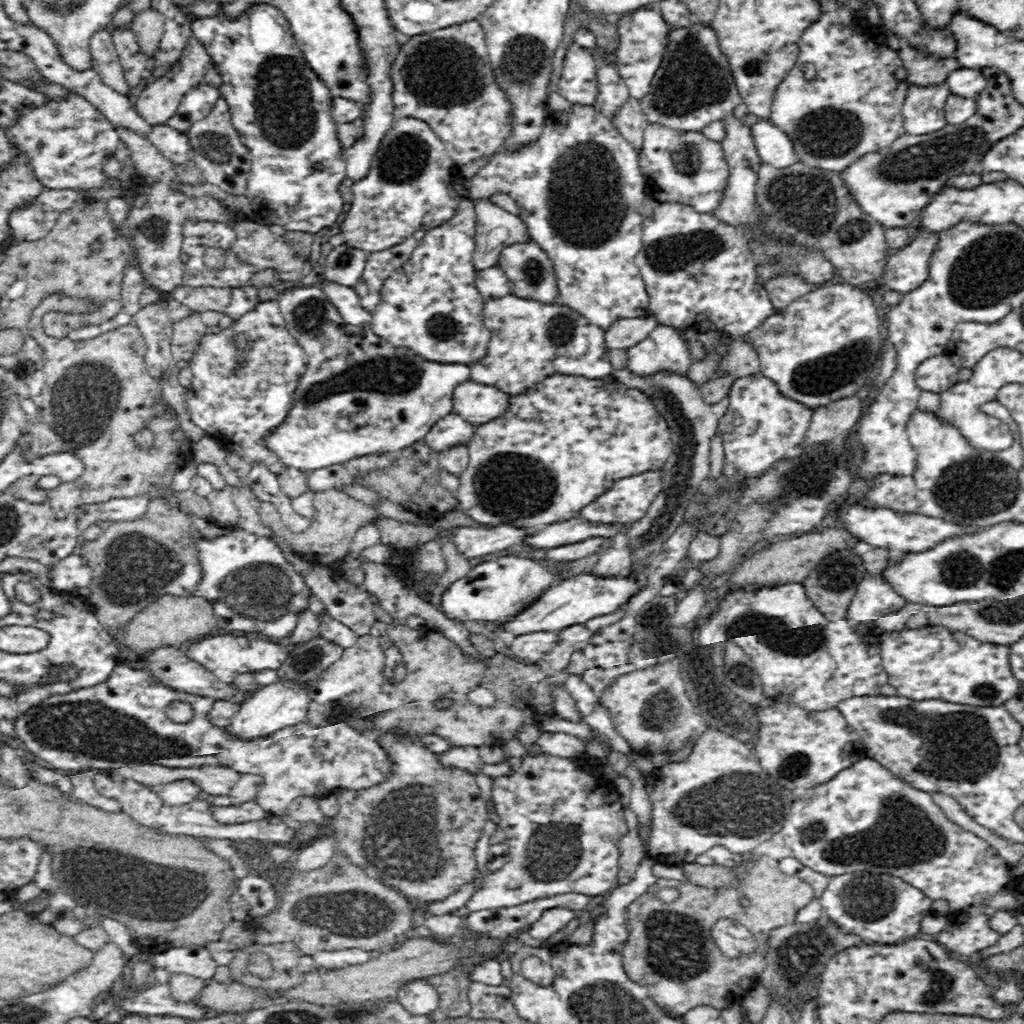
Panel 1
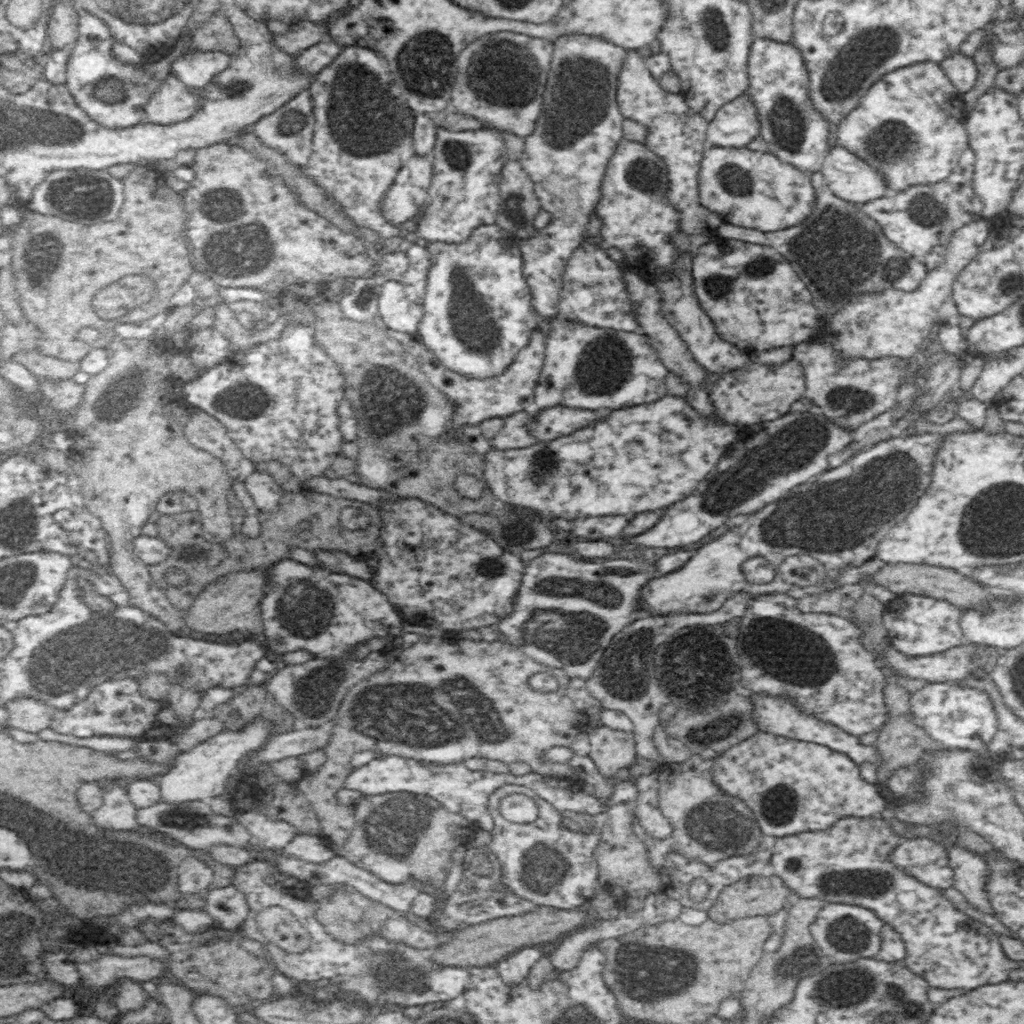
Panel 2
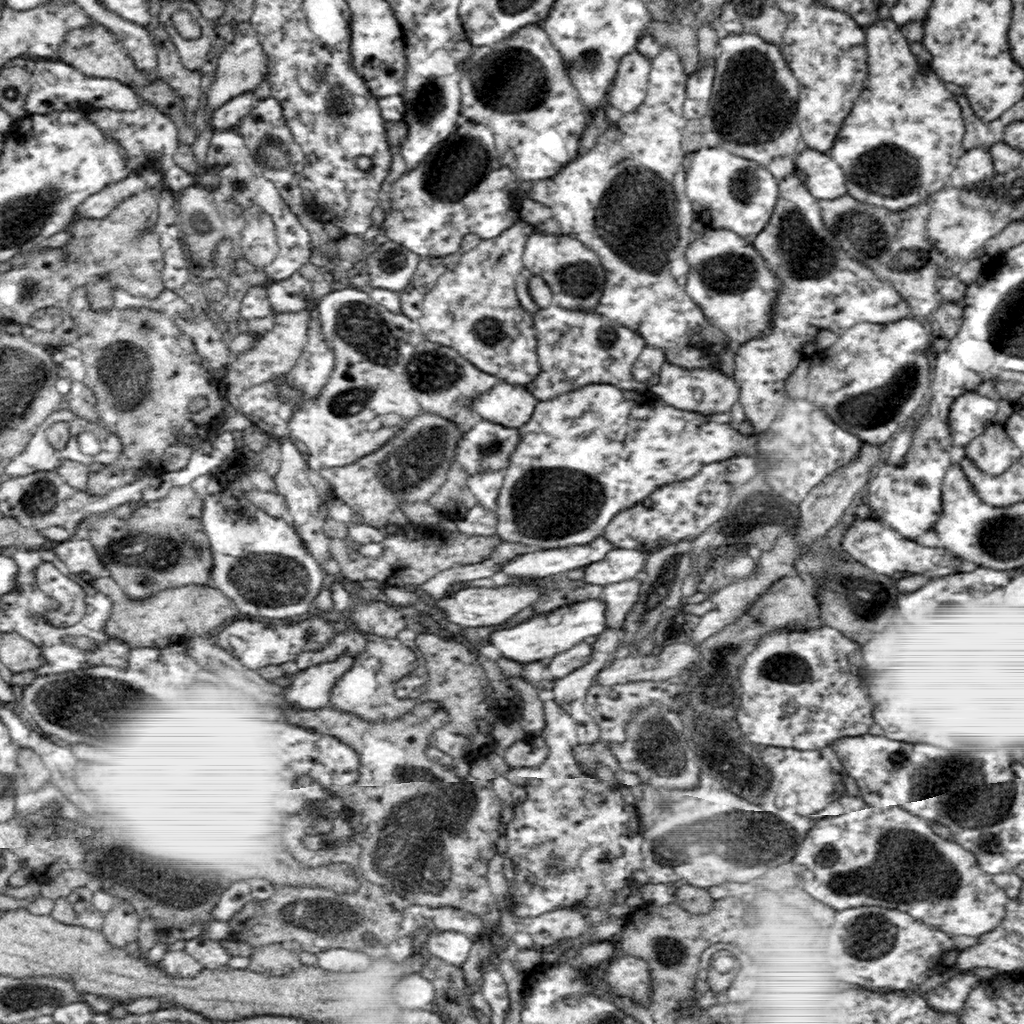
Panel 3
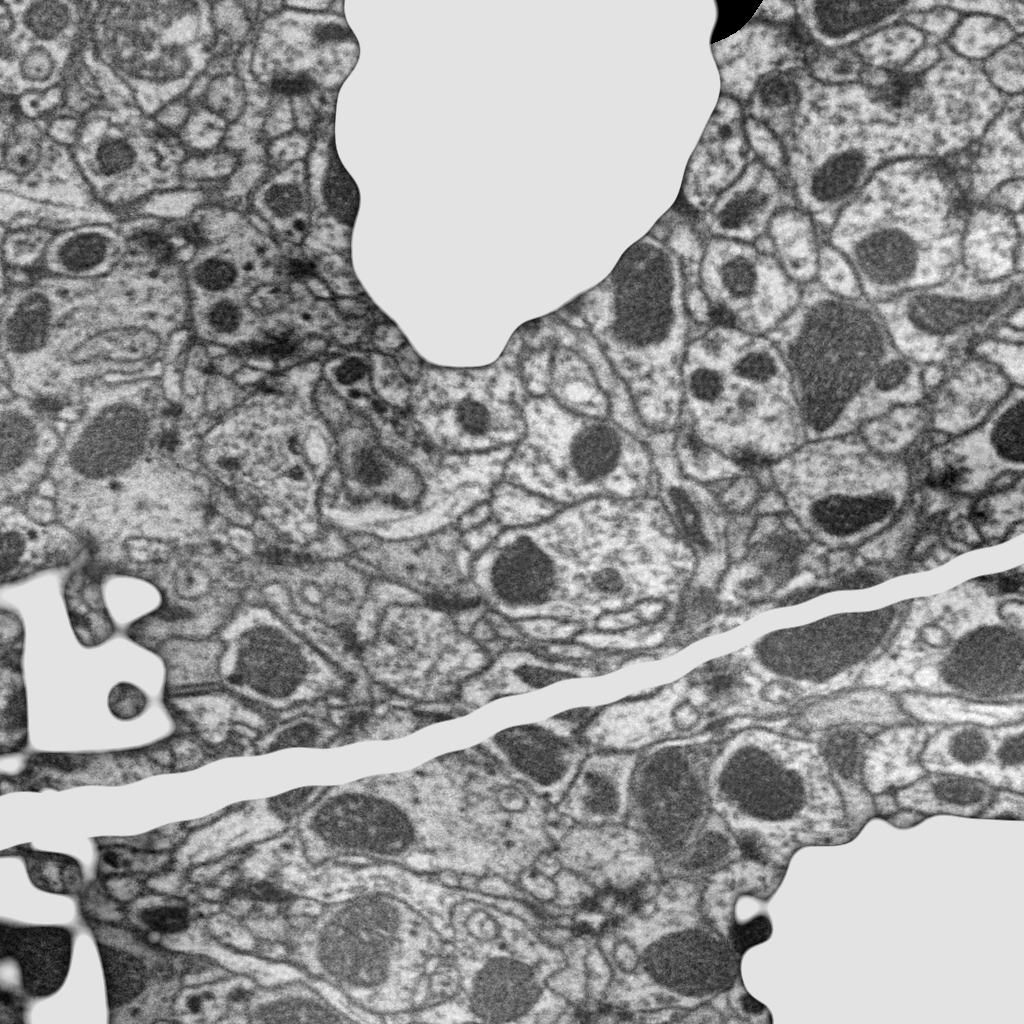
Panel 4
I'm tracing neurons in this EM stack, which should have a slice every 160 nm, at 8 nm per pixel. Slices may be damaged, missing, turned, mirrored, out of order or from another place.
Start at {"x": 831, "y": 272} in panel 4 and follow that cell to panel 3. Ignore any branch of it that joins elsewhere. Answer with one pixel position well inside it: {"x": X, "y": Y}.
{"x": 818, "y": 172}

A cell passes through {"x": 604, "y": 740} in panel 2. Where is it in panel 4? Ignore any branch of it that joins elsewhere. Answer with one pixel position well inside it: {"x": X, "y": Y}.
{"x": 573, "y": 889}

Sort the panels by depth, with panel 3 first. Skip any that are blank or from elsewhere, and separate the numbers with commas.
3, 1, 4, 2

